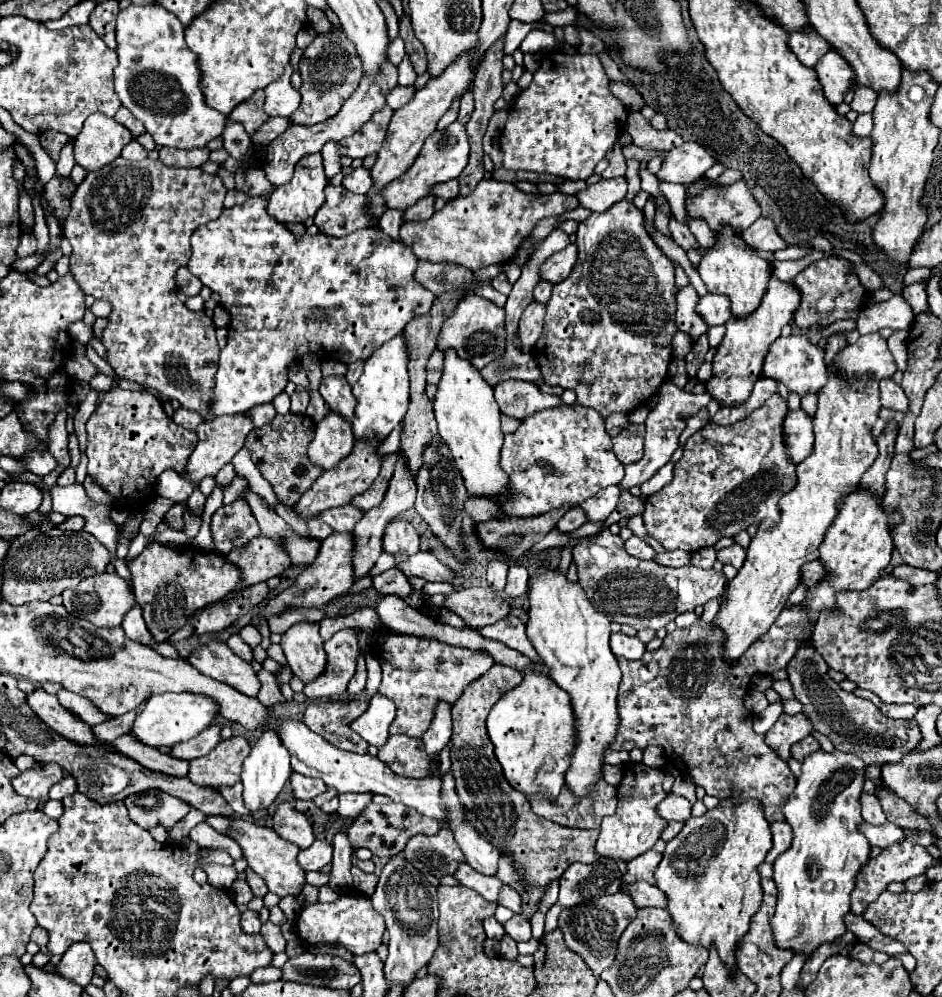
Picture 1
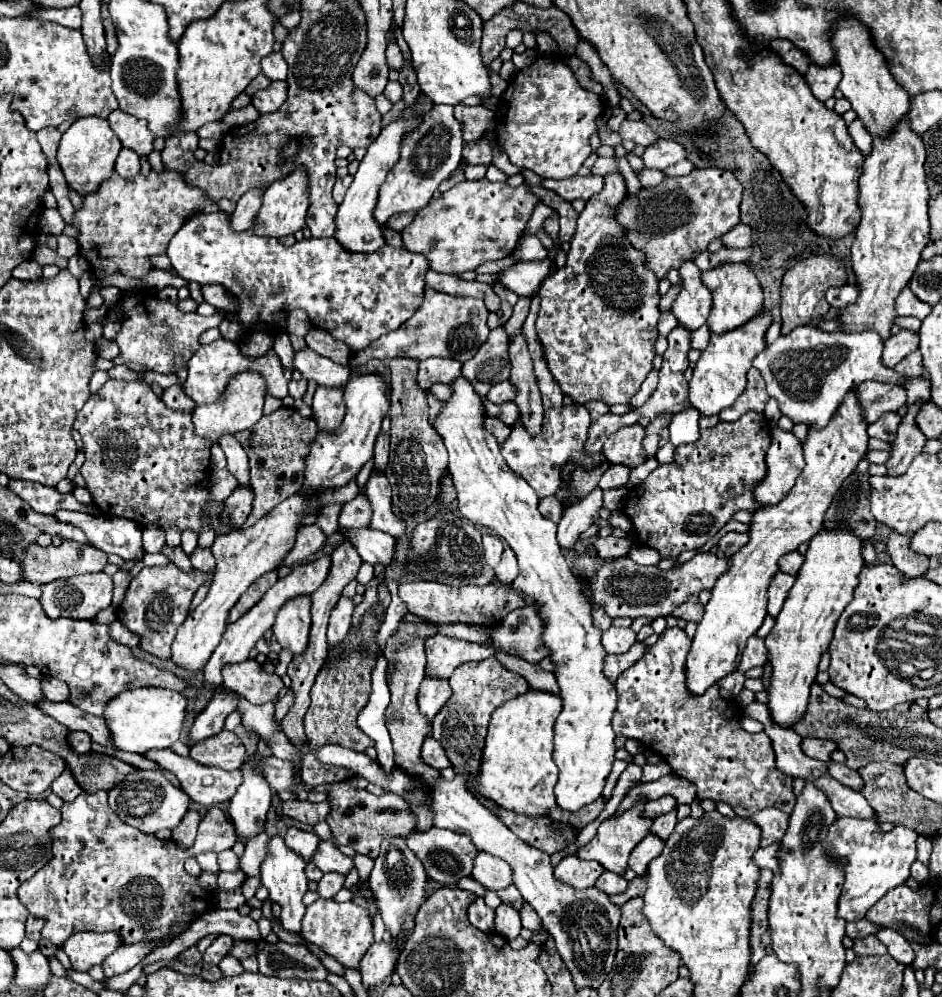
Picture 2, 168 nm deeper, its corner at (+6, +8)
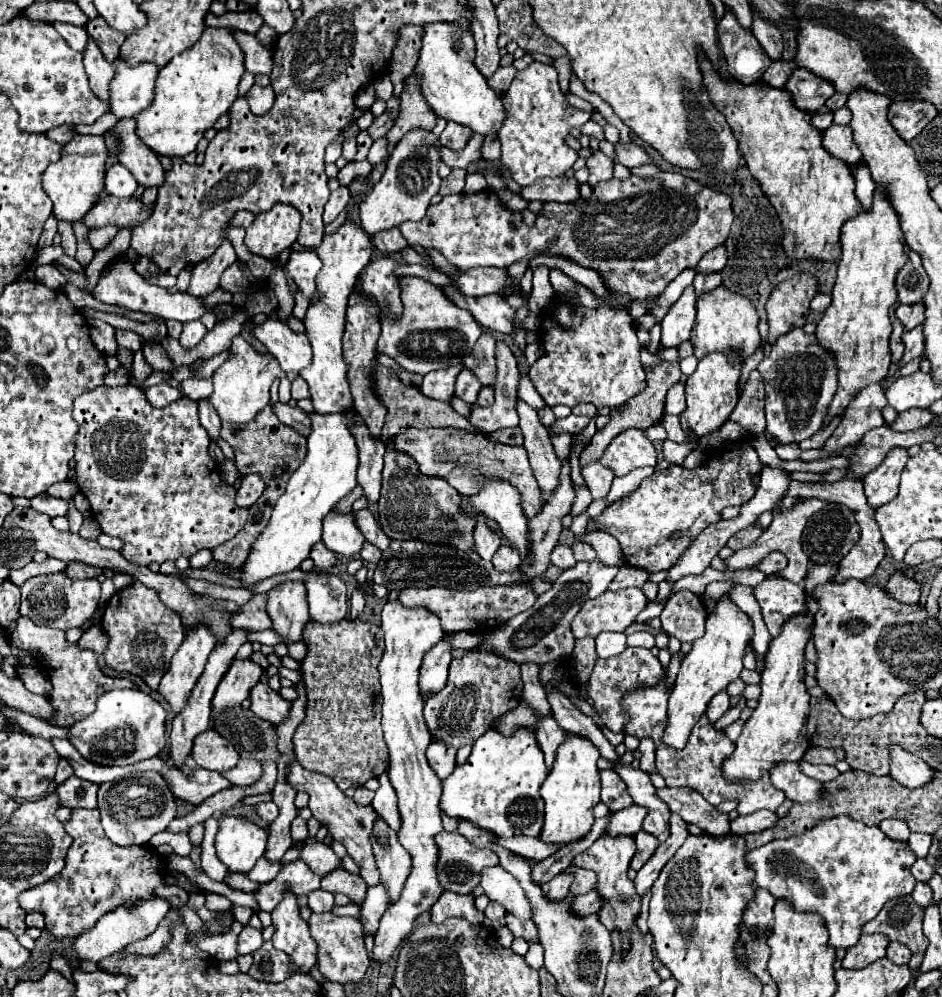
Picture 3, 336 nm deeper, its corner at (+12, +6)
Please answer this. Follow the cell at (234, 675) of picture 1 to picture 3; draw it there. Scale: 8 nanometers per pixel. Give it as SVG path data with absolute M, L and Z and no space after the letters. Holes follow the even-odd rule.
M257 683L251 689L251 711L269 721L271 725L279 725L279 721L287 719L287 713L291 711L291 703L285 701L279 693L275 693L267 683Z

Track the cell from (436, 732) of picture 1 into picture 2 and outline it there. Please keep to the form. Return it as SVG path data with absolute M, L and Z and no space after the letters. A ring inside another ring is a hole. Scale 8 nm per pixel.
M425 677L419 687L419 711L429 721L433 721L433 717L437 715L437 711L441 711L445 701L449 701L449 697L451 697L451 687L447 679Z

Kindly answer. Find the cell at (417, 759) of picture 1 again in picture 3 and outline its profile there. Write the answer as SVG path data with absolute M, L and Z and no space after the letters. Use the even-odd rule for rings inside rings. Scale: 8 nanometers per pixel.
M433 741L433 743L429 745L429 749L427 749L429 765L431 765L431 769L433 769L441 779L447 777L447 775L455 769L455 765L457 765L455 755L457 755L457 749L451 747L451 745L445 745L445 743L441 743L441 741Z

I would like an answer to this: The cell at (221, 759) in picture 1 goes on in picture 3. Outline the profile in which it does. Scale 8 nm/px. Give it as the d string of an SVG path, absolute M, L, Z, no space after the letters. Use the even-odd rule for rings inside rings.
M207 729L195 737L191 755L199 767L219 773L231 769L239 761L239 753L235 751L235 747L213 729Z

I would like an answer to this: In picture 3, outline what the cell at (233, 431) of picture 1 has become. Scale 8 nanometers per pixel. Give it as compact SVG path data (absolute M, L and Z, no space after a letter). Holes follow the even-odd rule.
M241 335L233 339L229 349L229 359L215 371L213 375L213 395L209 403L217 409L223 421L231 423L249 423L255 419L257 411L269 405L269 389L275 379L279 379L283 371L271 353L259 353L251 343L247 343Z

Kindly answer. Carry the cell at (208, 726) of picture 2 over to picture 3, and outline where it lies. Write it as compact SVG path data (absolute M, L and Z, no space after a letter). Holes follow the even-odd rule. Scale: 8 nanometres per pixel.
M235 657L213 697L213 717L219 715L223 709L241 705L243 699L249 697L251 685L255 685L255 681L259 681L261 675L263 675L261 665L257 665L251 659Z

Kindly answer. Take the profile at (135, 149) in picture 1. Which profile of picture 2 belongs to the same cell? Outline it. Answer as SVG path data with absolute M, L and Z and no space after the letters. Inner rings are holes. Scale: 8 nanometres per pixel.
M123 147L117 155L117 163L115 163L115 171L121 177L133 177L139 173L139 155L137 151L129 151L129 147Z

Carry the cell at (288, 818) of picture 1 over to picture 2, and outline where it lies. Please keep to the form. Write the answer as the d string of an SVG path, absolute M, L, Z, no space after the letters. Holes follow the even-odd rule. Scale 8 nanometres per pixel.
M289 827L285 833L285 843L289 849L293 849L295 853L299 853L307 863L311 861L317 845L319 845L319 837L315 833L305 833L297 827Z

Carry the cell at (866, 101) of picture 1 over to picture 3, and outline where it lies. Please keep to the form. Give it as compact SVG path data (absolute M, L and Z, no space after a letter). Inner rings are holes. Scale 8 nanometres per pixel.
M829 111L829 113L815 113L815 115L811 115L811 125L813 127L817 127L819 131L825 131L829 125L833 123L833 113Z

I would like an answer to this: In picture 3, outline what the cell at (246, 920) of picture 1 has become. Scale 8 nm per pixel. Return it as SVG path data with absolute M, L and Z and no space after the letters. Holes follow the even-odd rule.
M243 927L243 931L239 933L239 953L247 955L257 951L263 945L263 937L261 937L261 929L253 929L253 927Z

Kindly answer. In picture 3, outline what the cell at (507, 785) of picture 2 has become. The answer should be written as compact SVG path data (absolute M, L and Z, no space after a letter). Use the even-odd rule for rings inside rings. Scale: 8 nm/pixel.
M519 727L513 737L505 737L495 729L489 729L483 737L479 737L479 741L475 741L469 759L463 765L459 765L447 779L443 779L441 811L453 819L471 821L475 827L489 831L497 837L537 837L543 829L543 799L539 795L539 787L545 781L545 777L547 767L543 761L543 751L539 751L535 733L531 729Z

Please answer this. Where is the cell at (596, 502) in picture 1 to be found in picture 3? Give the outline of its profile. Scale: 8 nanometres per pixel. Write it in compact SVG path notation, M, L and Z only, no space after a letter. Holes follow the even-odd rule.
M557 545L551 553L551 563L555 567L559 567L561 571L567 571L567 569L573 569L575 567L575 557L571 553L571 547L569 545Z

